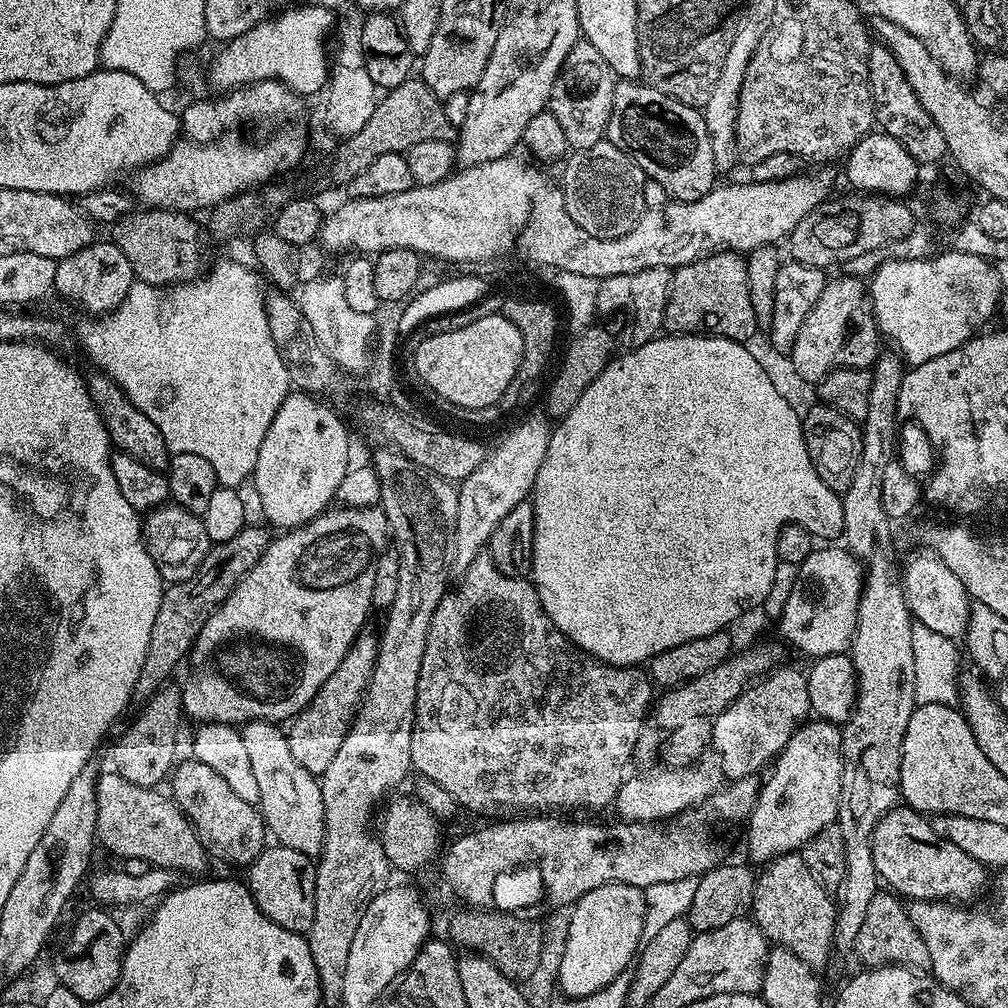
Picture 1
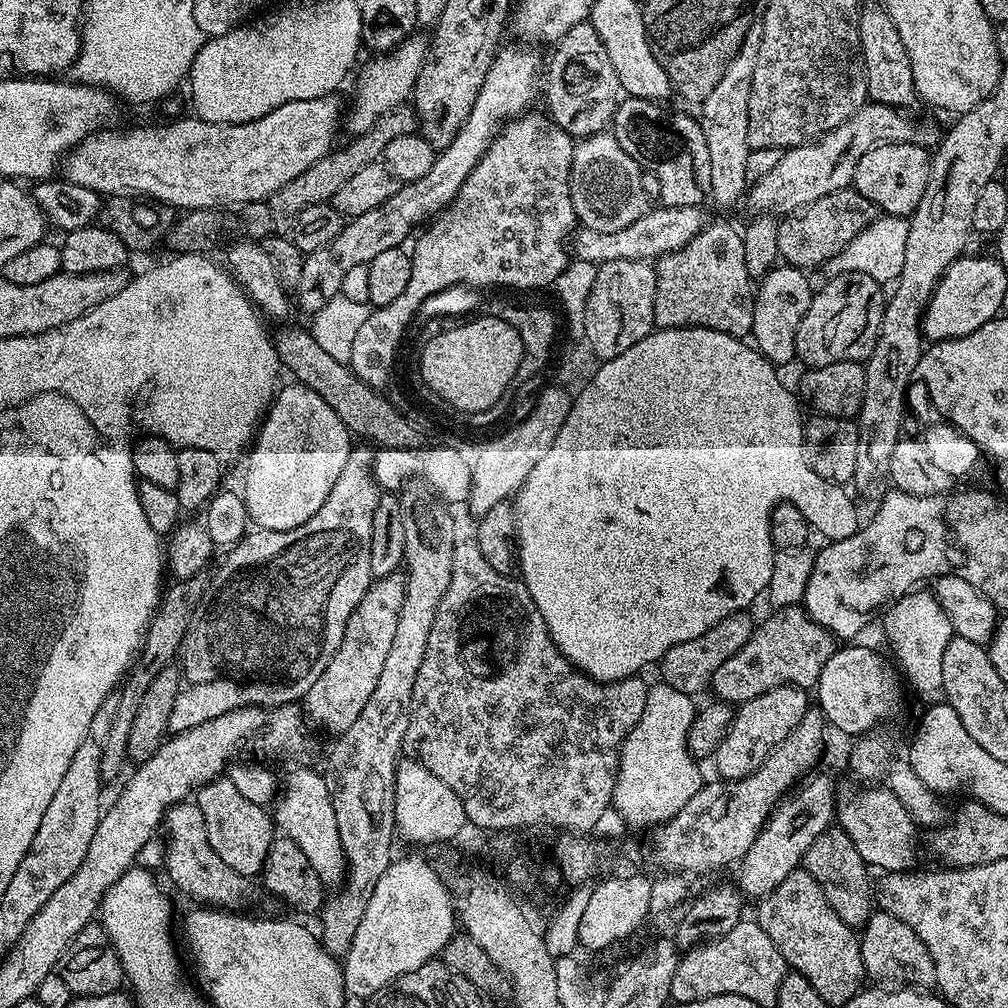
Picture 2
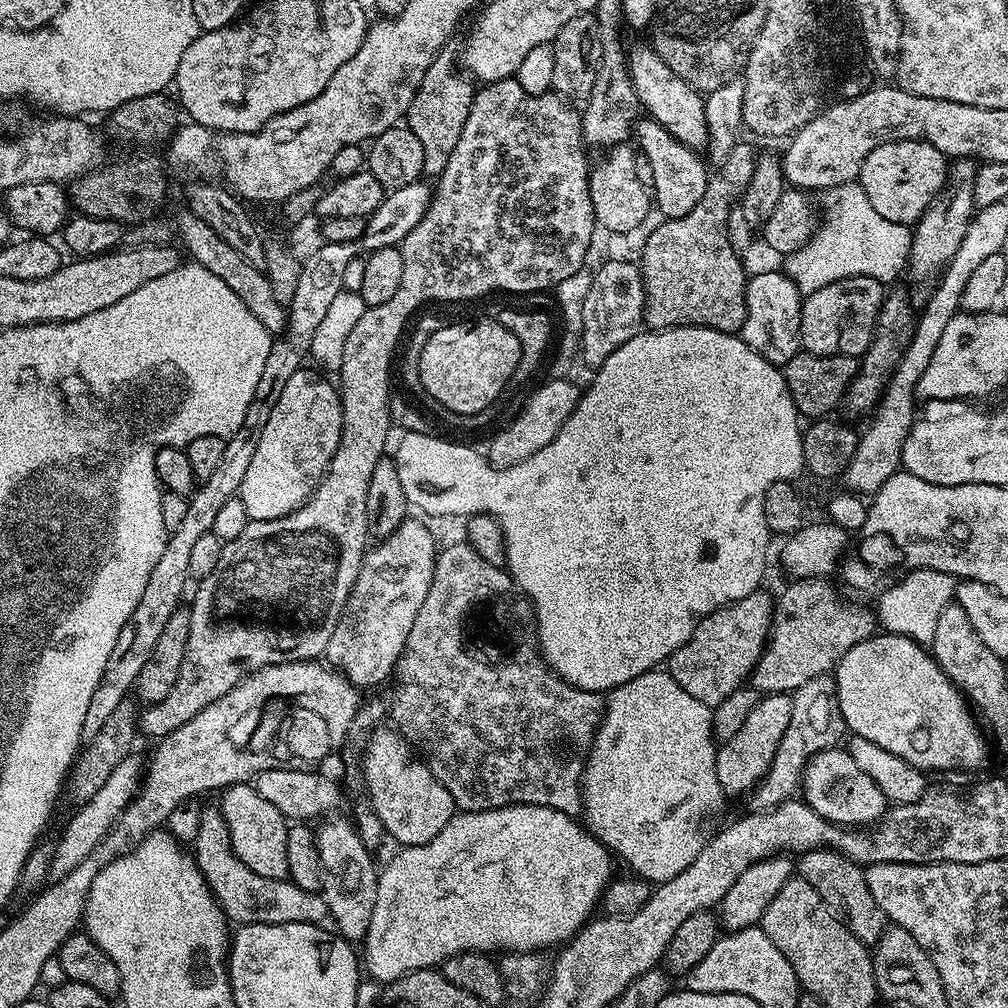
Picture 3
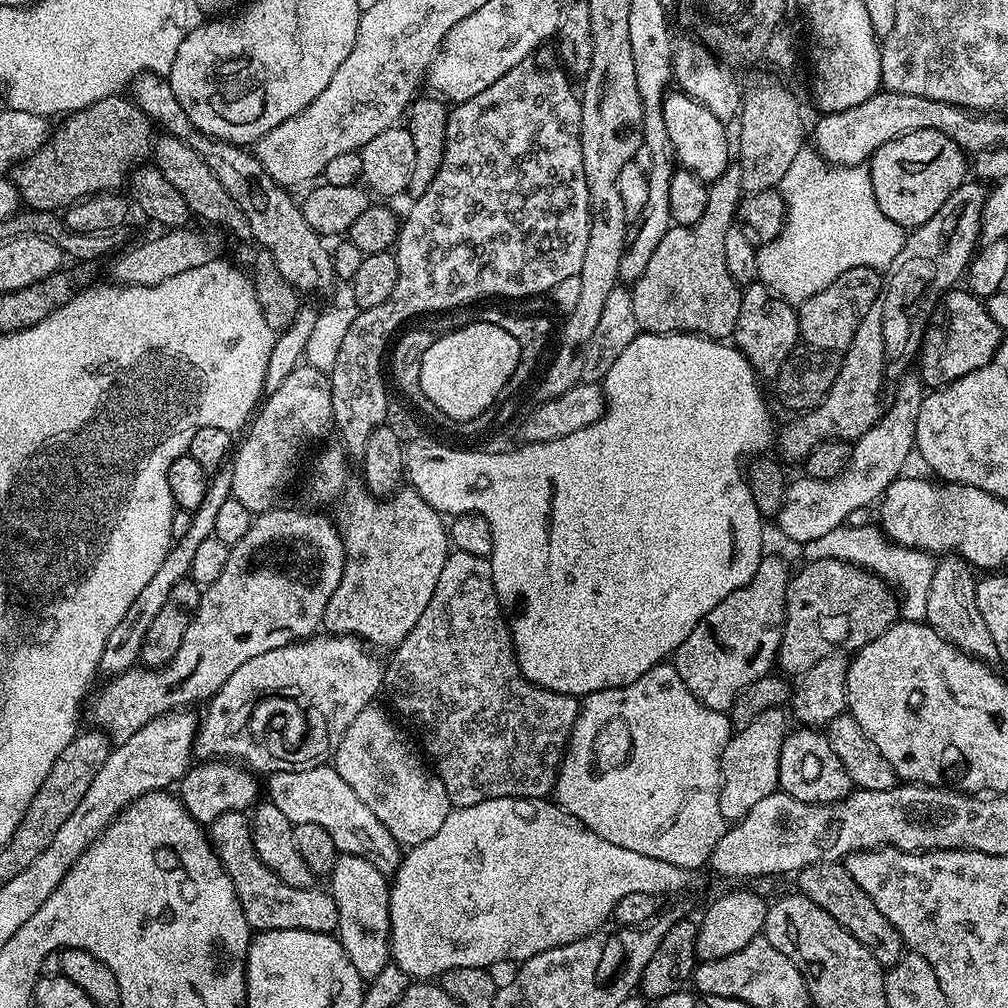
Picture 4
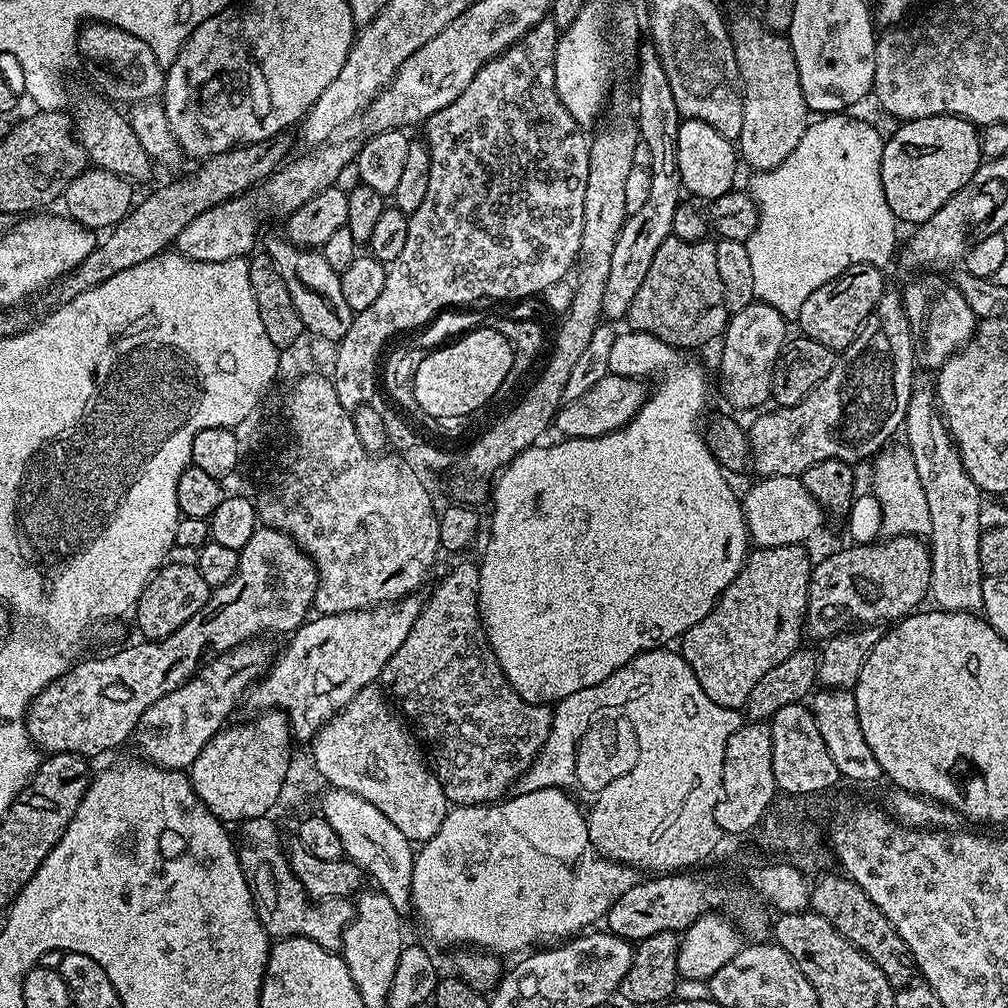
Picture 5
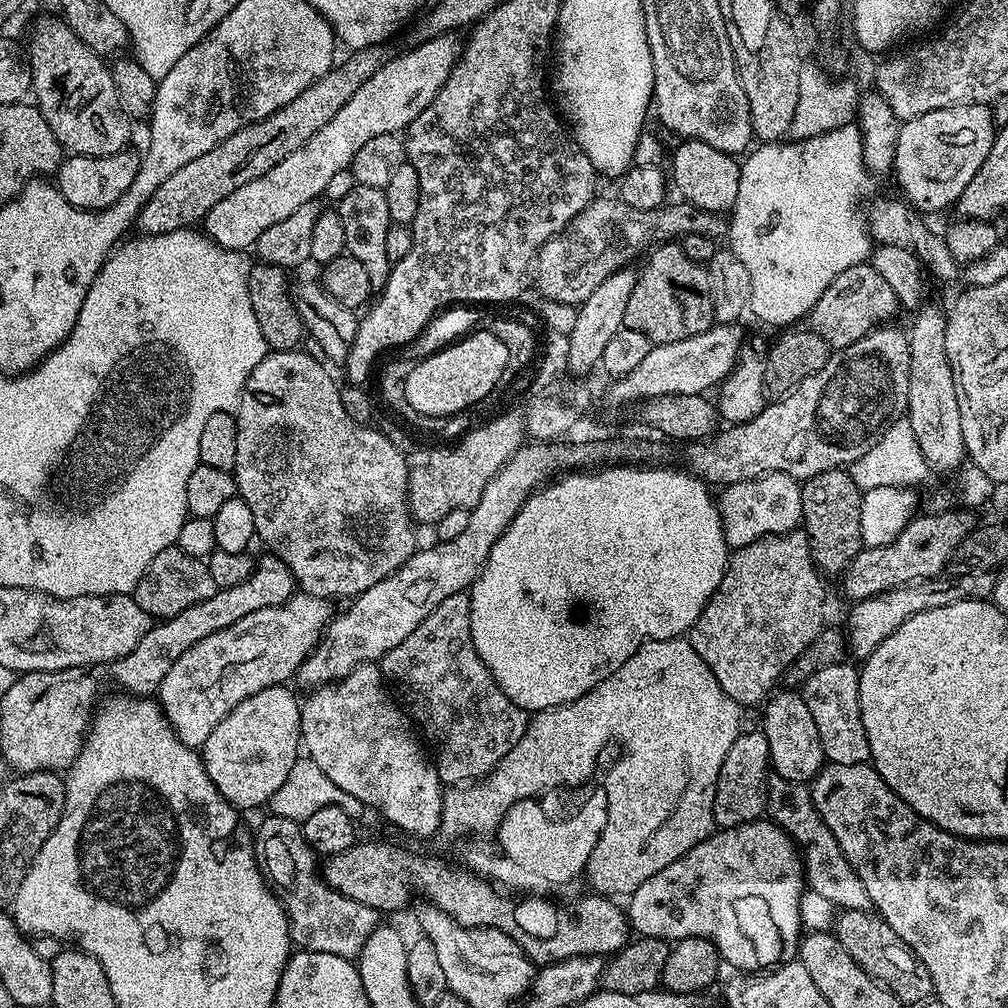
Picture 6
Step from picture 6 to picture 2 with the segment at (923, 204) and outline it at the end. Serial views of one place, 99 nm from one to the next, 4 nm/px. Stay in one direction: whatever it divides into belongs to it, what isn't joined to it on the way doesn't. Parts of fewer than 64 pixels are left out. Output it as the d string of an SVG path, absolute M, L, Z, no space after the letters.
M876 144L862 154L862 162L858 162L858 170L854 170L852 184L856 192L876 205L881 213L908 218L918 202L922 202L922 194L926 194L931 165L929 149L921 144Z

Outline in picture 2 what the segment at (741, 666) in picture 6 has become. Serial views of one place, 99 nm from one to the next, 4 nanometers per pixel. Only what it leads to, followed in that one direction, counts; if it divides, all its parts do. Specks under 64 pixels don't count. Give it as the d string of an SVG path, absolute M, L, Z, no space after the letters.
M747 611L735 612L732 616L722 618L722 622L718 622L710 630L706 630L706 634L698 634L698 638L690 638L690 642L682 642L666 650L666 654L658 661L658 669L660 668L661 674L664 675L661 676L663 683L674 686L674 690L685 692L691 697L695 697L696 692L702 691L703 688L705 691L711 685L714 670L718 670L718 666L722 666L726 658L738 654L738 650L746 646L754 627L754 620L748 615Z

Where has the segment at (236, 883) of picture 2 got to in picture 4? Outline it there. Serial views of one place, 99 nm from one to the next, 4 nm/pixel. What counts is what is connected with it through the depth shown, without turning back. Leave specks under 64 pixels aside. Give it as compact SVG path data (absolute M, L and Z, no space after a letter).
M244 812L224 813L210 824L210 839L216 849L216 857L222 862L226 874L234 882L238 902L242 902L242 914L246 914L249 928L256 932L266 930L314 930L337 931L338 906L328 890L319 886L299 888L286 886L274 870L270 870L258 858L252 841L252 825Z

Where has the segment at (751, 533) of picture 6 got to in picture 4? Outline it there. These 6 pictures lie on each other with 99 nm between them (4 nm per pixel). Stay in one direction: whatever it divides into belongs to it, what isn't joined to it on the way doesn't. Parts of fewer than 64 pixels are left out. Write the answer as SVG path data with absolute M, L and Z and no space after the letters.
M905 375L896 387L884 417L852 444L850 462L842 474L825 480L807 474L801 475L801 480L793 479L786 490L784 505L778 517L781 530L790 539L797 540L797 545L803 546L843 525L854 510L875 505L892 483L900 479L908 455L913 455L918 410L922 410L925 395L926 388L919 375Z

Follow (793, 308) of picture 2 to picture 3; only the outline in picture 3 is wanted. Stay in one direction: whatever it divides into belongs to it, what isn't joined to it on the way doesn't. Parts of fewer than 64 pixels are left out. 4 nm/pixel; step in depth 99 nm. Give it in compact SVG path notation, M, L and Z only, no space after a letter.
M784 270L760 272L757 276L749 275L746 286L746 318L742 329L742 338L746 342L746 346L750 346L750 350L762 354L762 358L766 358L766 362L777 366L788 364L790 358L794 358L802 350L800 347L800 319L803 305L804 296Z

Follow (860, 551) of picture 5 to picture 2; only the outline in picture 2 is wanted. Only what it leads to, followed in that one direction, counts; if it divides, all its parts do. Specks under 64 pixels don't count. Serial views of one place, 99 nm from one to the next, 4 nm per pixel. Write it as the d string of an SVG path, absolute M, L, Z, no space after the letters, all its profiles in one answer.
M803 607L777 608L772 614L753 627L746 646L742 646L738 654L726 658L726 662L714 670L710 692L717 701L739 706L750 698L758 698L758 694L766 694L766 690L787 684L805 690L815 689L822 666L836 653L836 637L809 620Z

